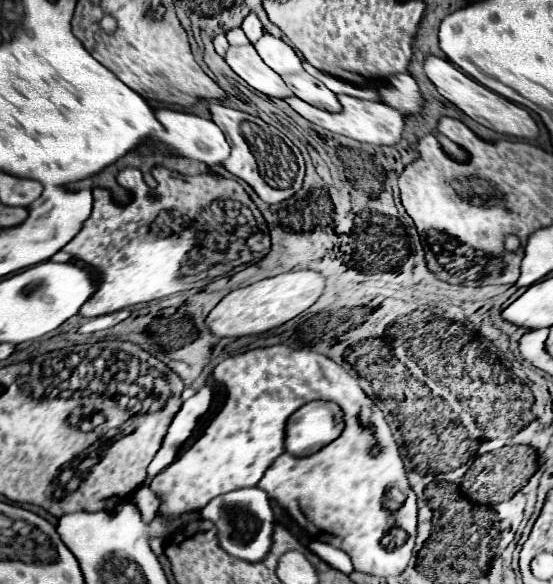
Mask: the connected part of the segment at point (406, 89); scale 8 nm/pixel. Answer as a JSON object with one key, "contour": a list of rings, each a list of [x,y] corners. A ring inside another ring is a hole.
{"contour":[[[392,75],[390,83],[394,85],[394,89],[386,89],[386,87],[380,89],[384,103],[402,111],[404,117],[422,111],[422,95],[414,79],[404,79],[404,75]]]}

